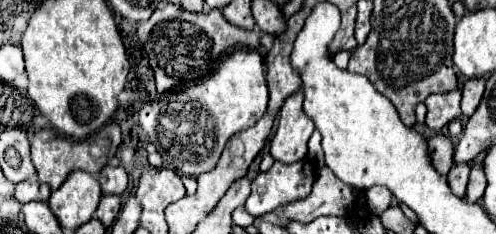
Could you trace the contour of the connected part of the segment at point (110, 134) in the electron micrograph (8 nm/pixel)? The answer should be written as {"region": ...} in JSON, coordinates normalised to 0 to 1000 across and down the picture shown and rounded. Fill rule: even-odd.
{"region":[[[216,530],[200,564],[183,573],[183,590],[171,590],[171,598],[143,598],[143,590],[119,581],[111,556],[95,547],[95,556],[79,556],[67,581],[63,675],[67,675],[71,726],[75,726],[79,778],[99,786],[103,821],[107,821],[131,778],[131,761],[143,744],[143,726],[171,726],[183,752],[196,752],[204,735],[204,718],[216,701],[220,667],[228,667],[236,650],[240,615],[244,615],[244,556],[236,530]]]}

